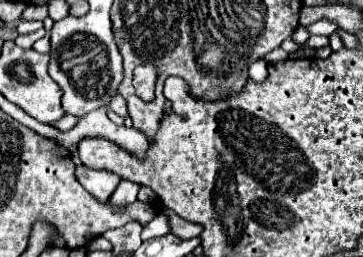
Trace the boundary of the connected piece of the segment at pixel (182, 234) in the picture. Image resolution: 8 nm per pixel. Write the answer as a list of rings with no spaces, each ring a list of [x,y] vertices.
[[[163,208],[163,212],[165,214],[169,214],[171,216],[171,230],[173,230],[173,234],[175,236],[179,236],[179,238],[193,238],[193,236],[199,236],[199,232],[201,232],[201,226],[199,224],[189,224],[187,220],[183,222],[173,210],[169,210],[169,208]]]

